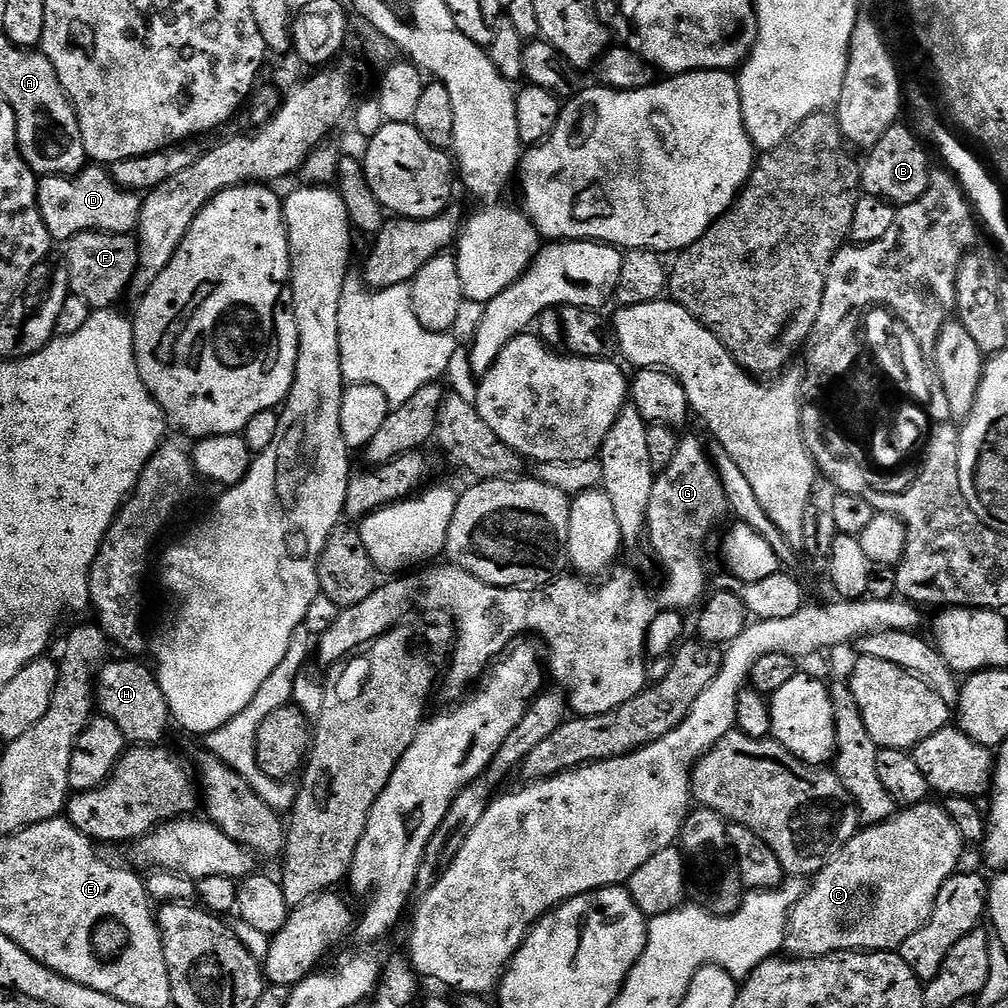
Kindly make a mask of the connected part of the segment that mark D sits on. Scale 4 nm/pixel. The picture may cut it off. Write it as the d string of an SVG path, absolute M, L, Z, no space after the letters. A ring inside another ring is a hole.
M85 166L75 176L40 176L38 208L53 241L67 242L83 232L113 232L127 236L140 226L141 197L119 188L104 166Z

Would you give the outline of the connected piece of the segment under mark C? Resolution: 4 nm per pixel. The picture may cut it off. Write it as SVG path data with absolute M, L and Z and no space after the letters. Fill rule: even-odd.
M925 802L897 811L889 820L865 827L816 873L805 897L792 905L784 948L793 957L829 956L835 952L894 952L910 934L918 934L934 914L938 892L961 867L966 841L947 807Z

